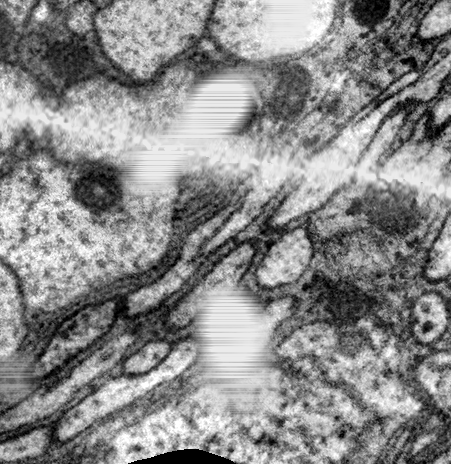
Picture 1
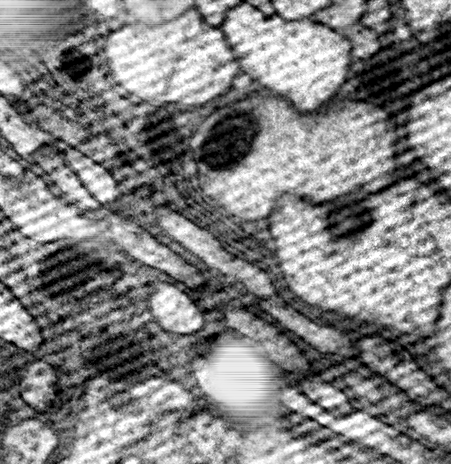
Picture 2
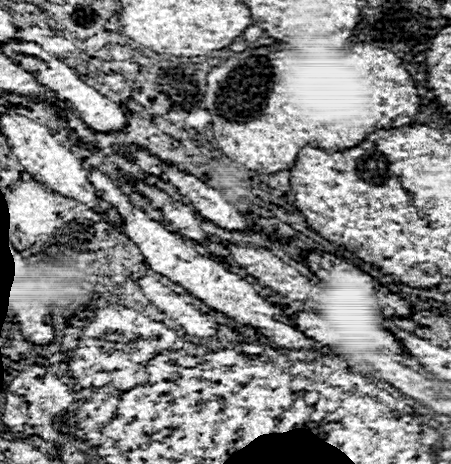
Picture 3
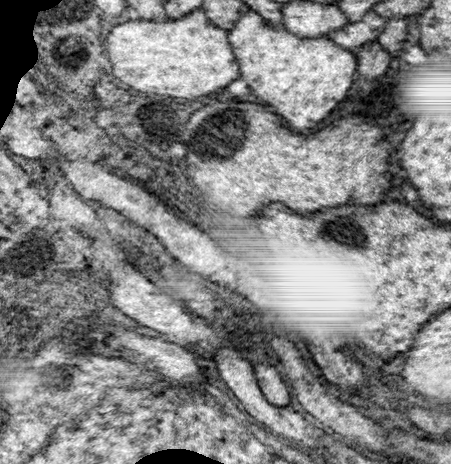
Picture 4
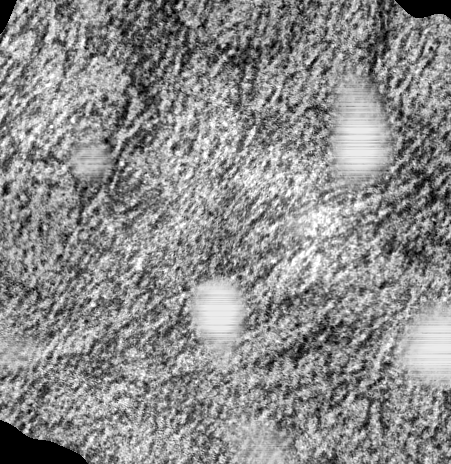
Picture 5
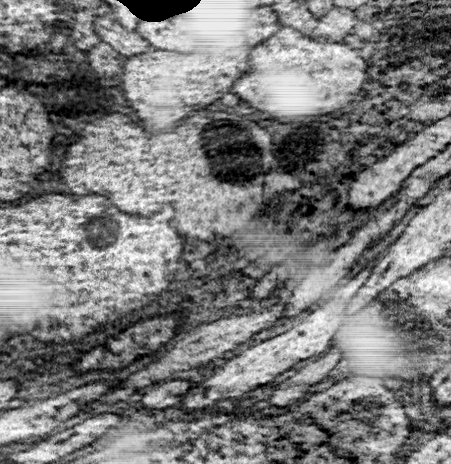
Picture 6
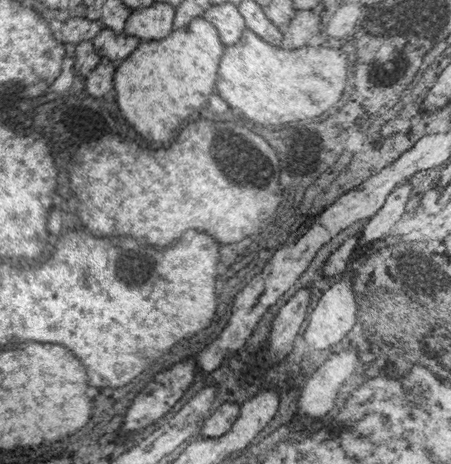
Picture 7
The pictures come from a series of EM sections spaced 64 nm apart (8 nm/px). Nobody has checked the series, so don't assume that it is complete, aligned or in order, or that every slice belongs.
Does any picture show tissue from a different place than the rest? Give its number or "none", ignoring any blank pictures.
none

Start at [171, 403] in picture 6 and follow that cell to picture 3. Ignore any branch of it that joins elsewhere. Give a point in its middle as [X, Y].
[318, 328]

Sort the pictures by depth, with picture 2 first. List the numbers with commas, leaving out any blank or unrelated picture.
2, 1, 7, 4, 5, 3, 6

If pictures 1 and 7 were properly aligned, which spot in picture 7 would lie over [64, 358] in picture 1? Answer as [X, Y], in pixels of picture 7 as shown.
[142, 427]

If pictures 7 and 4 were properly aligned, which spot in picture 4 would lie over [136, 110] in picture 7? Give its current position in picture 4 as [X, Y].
[324, 98]

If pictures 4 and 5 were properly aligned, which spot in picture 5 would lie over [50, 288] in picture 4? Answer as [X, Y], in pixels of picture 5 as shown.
[198, 411]

